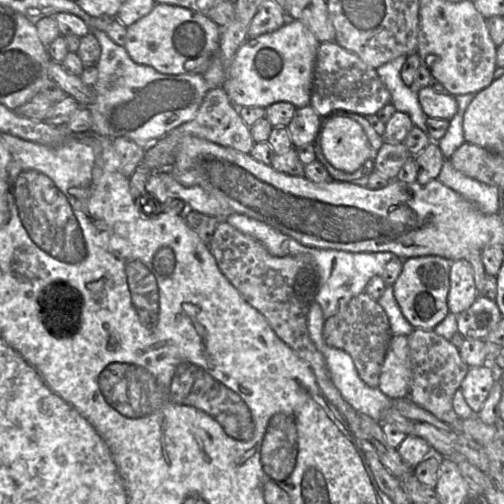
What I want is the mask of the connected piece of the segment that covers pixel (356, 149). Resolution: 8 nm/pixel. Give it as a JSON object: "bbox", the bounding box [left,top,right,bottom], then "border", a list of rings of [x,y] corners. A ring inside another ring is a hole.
{"bbox":[318,116,370,171],"border":[[[334,116],[319,130],[318,139],[326,160],[336,169],[356,171],[370,156],[370,143],[356,121]]]}

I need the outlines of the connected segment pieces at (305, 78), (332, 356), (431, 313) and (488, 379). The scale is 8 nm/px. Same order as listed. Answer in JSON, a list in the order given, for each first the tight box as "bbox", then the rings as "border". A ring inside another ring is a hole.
[{"bbox":[223,20,320,108],"border":[[[288,20],[274,32],[248,37],[227,71],[223,87],[236,107],[263,107],[290,102],[296,108],[310,105],[313,72],[320,42],[299,20]]]},{"bbox":[319,345,394,421],"border":[[[325,345],[319,351],[325,358],[332,382],[343,398],[360,413],[382,421],[384,412],[394,399],[386,396],[379,387],[365,384],[352,357],[344,350]]]},{"bbox":[393,255,451,330],"border":[[[436,255],[404,259],[402,272],[393,284],[394,296],[404,317],[415,329],[432,330],[450,313],[451,263],[449,259]]]},{"bbox":[460,364,499,414],"border":[[[492,364],[470,367],[460,390],[471,409],[477,414],[489,396],[499,372]]]}]

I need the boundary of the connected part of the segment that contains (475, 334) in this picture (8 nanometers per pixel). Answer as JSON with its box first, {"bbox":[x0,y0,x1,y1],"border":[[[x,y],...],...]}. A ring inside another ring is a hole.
{"bbox":[457,295,502,340],"border":[[[478,295],[467,310],[457,314],[458,332],[465,338],[485,340],[502,317],[496,300]]]}

